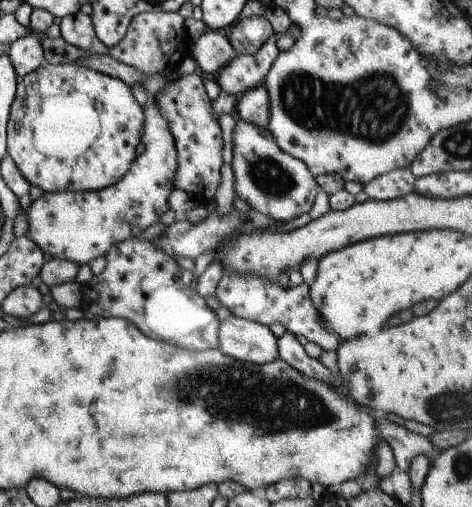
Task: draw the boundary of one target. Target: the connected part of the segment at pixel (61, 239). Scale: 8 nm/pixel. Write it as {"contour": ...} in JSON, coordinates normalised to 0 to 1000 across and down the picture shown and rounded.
{"contour":[[[316,197],[303,213],[303,254],[294,280],[305,288],[297,306],[271,327],[244,365],[225,367],[206,377],[119,377],[93,381],[66,396],[53,414],[57,456],[53,465],[91,499],[108,507],[153,515],[165,525],[186,521],[203,507],[220,507],[235,485],[284,471],[314,446],[335,438],[335,426],[356,414],[352,394],[367,375],[367,353],[373,339],[373,302],[364,266],[358,262],[352,237],[341,229],[328,207]]]}

